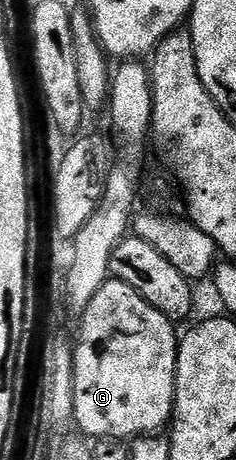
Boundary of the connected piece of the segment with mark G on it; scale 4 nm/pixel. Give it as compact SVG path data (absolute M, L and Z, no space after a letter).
M111 277L80 312L80 319L78 343L73 344L76 427L105 441L154 437L165 432L174 418L180 342L170 316L144 301L132 285Z

